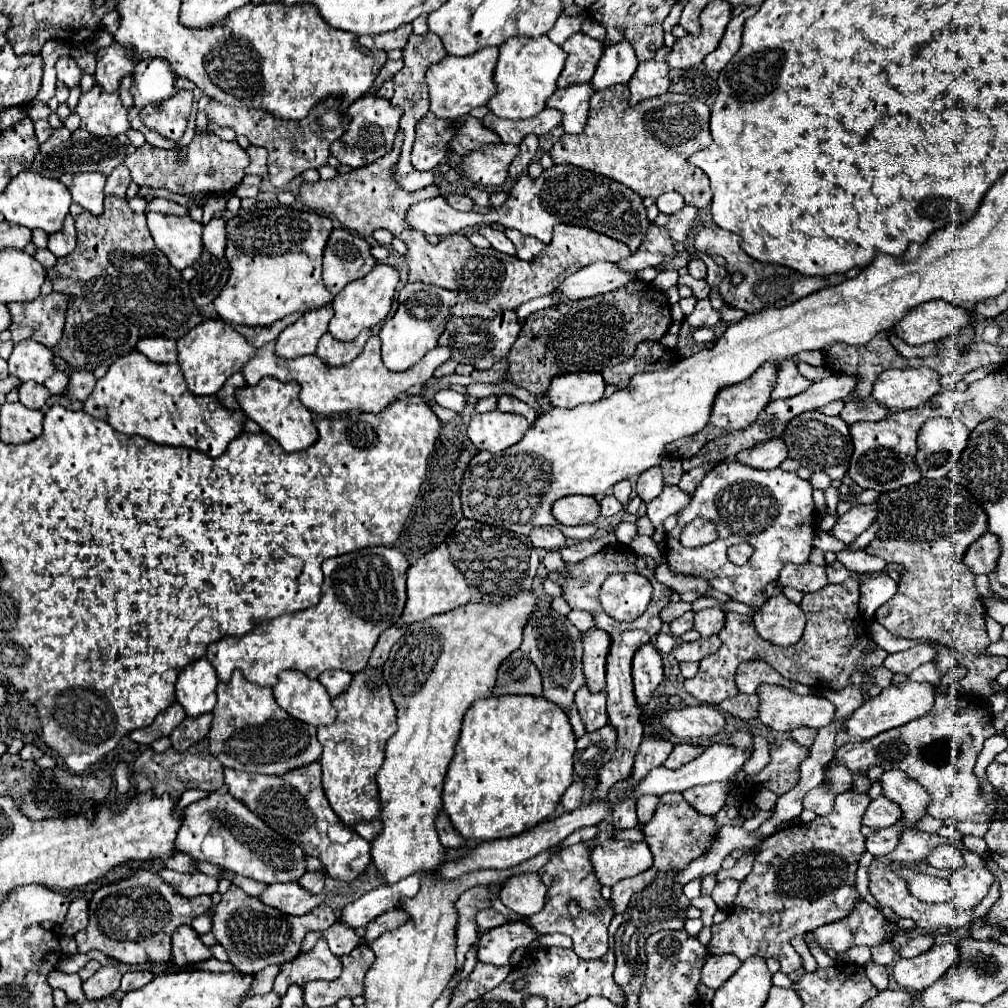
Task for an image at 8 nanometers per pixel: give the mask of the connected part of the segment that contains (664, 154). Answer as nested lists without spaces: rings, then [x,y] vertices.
[[[616,84],[608,90],[596,92],[592,96],[590,118],[588,118],[588,124],[586,124],[584,132],[564,134],[552,146],[552,160],[556,164],[574,164],[578,168],[586,168],[586,170],[592,170],[596,174],[608,176],[608,178],[628,186],[630,190],[634,190],[642,198],[644,196],[658,198],[660,194],[664,194],[668,190],[674,190],[674,192],[682,194],[682,198],[688,206],[694,206],[694,208],[702,210],[712,200],[708,176],[700,168],[688,164],[688,156],[692,156],[696,150],[702,150],[702,148],[712,144],[708,120],[710,120],[710,108],[704,102],[694,100],[686,94],[668,92],[664,96],[648,98],[648,100],[636,104],[636,106],[630,106],[628,88],[624,84]]]

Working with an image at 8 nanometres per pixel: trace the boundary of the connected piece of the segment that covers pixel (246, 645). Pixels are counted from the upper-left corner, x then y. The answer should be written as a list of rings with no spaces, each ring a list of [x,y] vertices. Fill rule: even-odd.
[[[372,546],[328,558],[322,564],[322,598],[314,608],[266,620],[240,638],[224,636],[208,646],[206,658],[222,682],[228,682],[232,670],[240,668],[244,678],[270,688],[276,686],[282,670],[298,670],[308,678],[318,678],[324,670],[362,672],[378,636],[394,626],[404,610],[408,566],[406,556],[392,546]]]

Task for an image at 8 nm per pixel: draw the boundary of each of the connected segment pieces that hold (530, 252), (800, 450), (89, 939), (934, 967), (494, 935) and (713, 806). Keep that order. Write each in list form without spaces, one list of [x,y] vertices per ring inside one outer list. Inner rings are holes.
[[[506,230],[506,236],[512,240],[512,244],[516,246],[516,256],[520,260],[532,260],[538,252],[542,252],[544,244],[532,236],[524,236],[518,230]]]
[[[804,412],[786,426],[786,432],[782,438],[788,446],[788,456],[796,458],[800,466],[810,468],[812,472],[822,470],[832,480],[842,480],[844,474],[848,472],[848,458],[852,454],[852,442],[850,442],[848,424],[842,418],[824,416],[820,412]]]
[[[138,870],[132,878],[116,884],[102,886],[90,900],[90,924],[84,932],[76,934],[78,952],[100,950],[110,958],[124,964],[144,962],[170,962],[170,938],[172,932],[190,922],[190,916],[202,916],[208,912],[210,896],[184,898],[172,886],[162,882],[156,872]]]
[[[936,944],[916,958],[900,958],[894,964],[894,980],[908,992],[920,994],[932,986],[952,964],[958,962],[956,944]]]
[[[508,922],[504,926],[492,928],[478,936],[478,962],[506,966],[510,954],[516,948],[528,948],[534,938],[536,936],[532,928],[522,922]]]
[[[714,782],[704,786],[694,786],[682,792],[684,800],[690,802],[690,806],[704,816],[714,816],[726,802],[728,796],[728,784],[726,782]]]

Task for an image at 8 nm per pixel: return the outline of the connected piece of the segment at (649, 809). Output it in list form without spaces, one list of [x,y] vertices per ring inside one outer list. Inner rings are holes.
[[[644,796],[640,798],[640,802],[636,802],[636,812],[638,812],[638,824],[644,826],[646,822],[650,822],[654,810],[658,804],[658,796]]]

